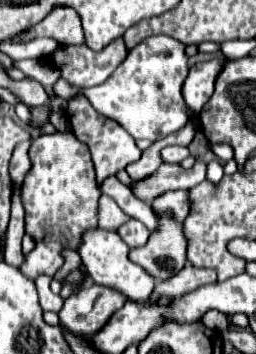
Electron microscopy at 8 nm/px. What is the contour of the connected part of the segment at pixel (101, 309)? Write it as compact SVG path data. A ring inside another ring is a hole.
M96 284L84 286L64 302L64 308L60 310L60 326L72 334L90 336L90 332L98 332L98 328L102 328L124 302L126 298L110 288Z

